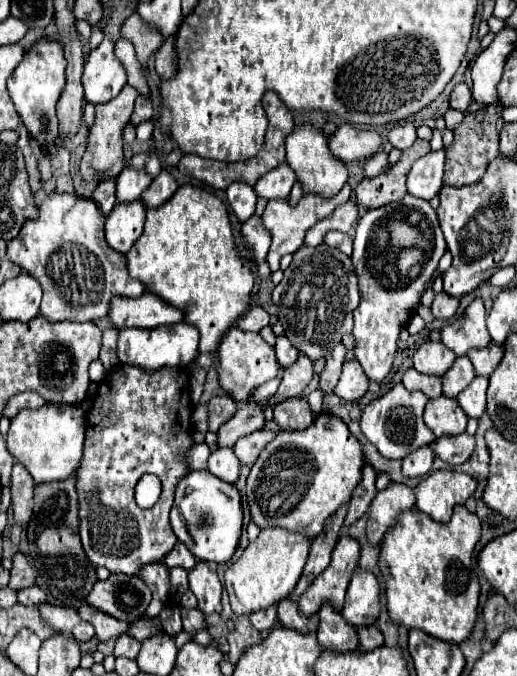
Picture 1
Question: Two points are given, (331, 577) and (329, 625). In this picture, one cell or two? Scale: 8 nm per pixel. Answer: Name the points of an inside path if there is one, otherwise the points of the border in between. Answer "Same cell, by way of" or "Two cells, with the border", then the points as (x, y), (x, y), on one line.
Two cells, with the border (318, 613), (320, 611), (320, 608), (326, 602), (329, 602), (338, 612), (341, 612)

